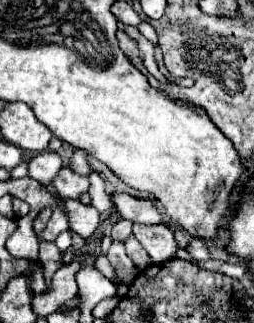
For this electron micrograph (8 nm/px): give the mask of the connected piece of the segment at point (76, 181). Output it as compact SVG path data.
M63 167L63 171L59 171L57 179L53 181L53 185L59 195L63 195L67 199L81 199L81 195L89 189L89 179L79 177L69 167Z

